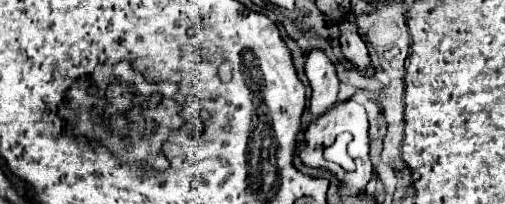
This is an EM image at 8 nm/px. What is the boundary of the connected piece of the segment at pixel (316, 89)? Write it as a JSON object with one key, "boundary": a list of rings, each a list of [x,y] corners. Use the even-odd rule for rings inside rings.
{"boundary":[[[311,49],[305,59],[305,73],[311,85],[311,113],[319,117],[327,109],[331,109],[337,101],[339,79],[335,73],[335,65],[327,57],[323,49]]]}

